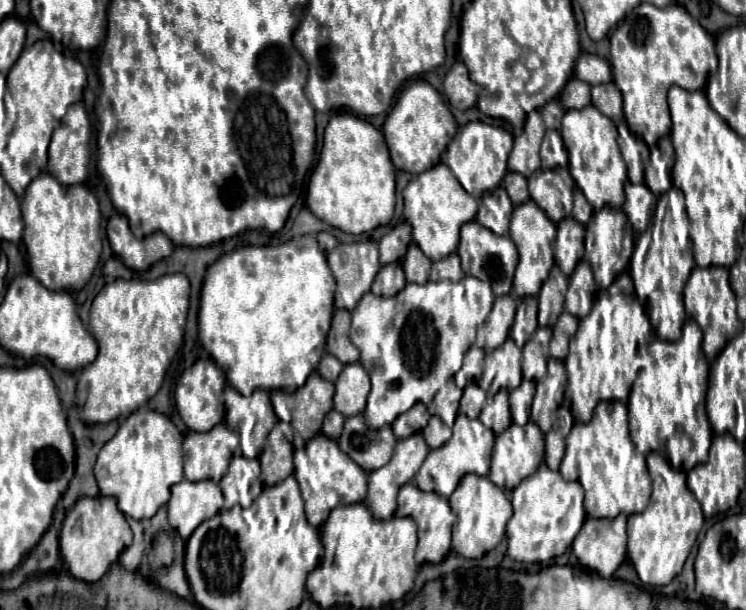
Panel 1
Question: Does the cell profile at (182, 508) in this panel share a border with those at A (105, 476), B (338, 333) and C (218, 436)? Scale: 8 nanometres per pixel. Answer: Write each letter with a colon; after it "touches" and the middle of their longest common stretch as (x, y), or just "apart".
A: touches (170, 489)
B: apart
C: touches (201, 480)

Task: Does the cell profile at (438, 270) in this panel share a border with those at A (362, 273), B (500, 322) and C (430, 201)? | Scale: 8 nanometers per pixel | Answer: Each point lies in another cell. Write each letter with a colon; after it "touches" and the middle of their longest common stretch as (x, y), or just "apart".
A: apart
B: apart
C: touches (444, 257)

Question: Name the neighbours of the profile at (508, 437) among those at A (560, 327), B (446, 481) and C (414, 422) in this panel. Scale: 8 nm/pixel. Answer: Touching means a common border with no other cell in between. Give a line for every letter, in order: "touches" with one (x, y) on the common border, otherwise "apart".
A: apart
B: touches (491, 455)
C: apart

